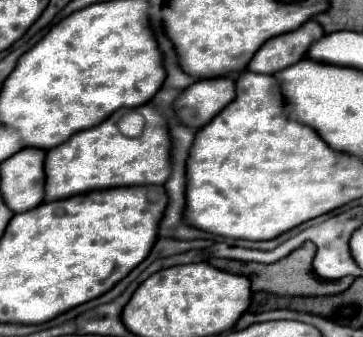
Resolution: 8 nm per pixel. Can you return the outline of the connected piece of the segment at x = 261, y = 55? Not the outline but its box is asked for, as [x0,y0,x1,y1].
[249,20,323,74]

